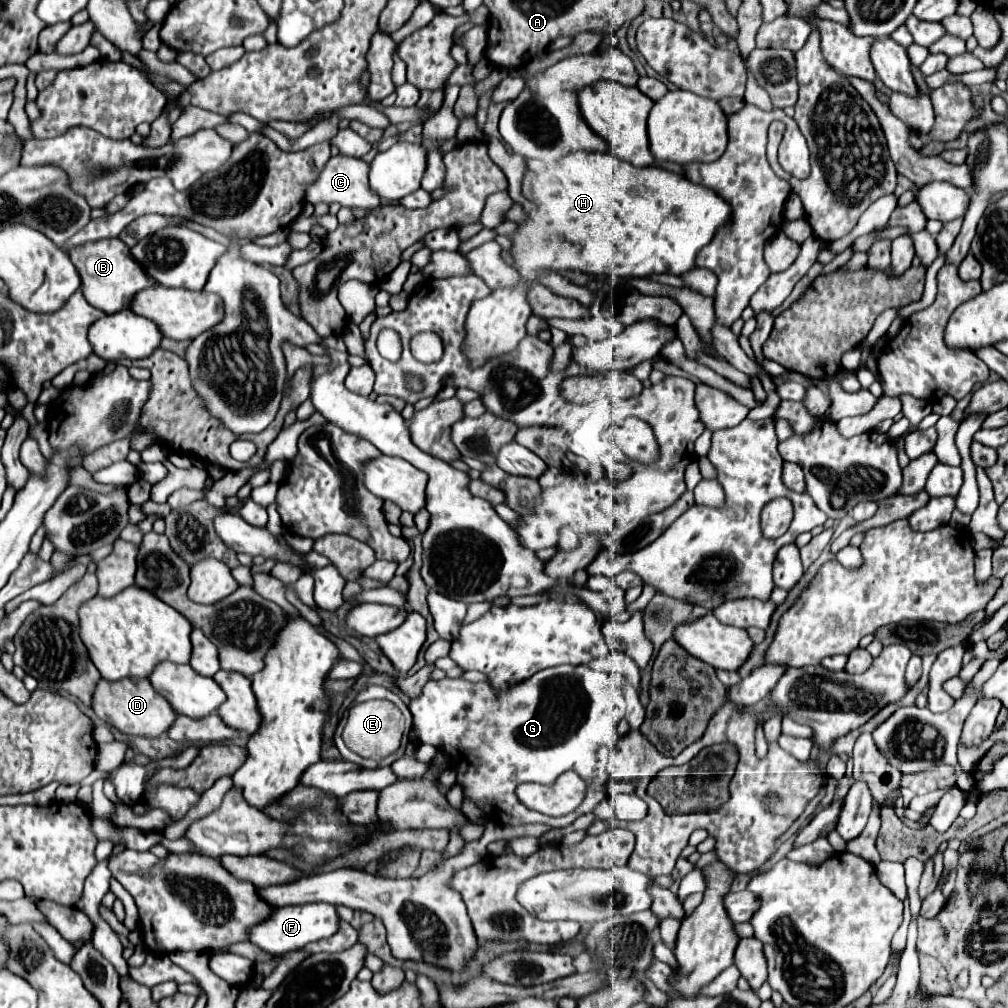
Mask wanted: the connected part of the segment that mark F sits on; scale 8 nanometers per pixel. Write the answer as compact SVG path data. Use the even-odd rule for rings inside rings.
M304 903L304 905L288 905L274 909L272 915L248 929L248 937L254 945L258 945L262 951L270 955L284 955L290 951L302 949L306 943L320 941L330 937L338 931L338 913L336 905L332 903Z

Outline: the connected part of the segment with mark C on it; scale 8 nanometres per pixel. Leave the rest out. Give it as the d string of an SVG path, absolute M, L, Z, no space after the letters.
M338 155L338 157L332 157L324 169L318 173L318 177L306 185L304 189L304 201L306 203L326 203L326 205L332 205L332 203L340 203L342 207L356 207L356 209L376 209L380 205L380 199L378 195L374 195L368 187L368 165L362 161L362 159L356 159L356 157L346 157L346 155Z

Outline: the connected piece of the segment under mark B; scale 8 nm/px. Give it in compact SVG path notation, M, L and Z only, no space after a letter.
M120 239L86 243L86 247L74 247L74 251L70 251L68 255L82 277L82 293L86 295L86 299L90 299L90 305L106 313L130 309L136 293L156 285L156 281L146 275L142 265L130 255L130 247L126 247L126 243L122 243Z

